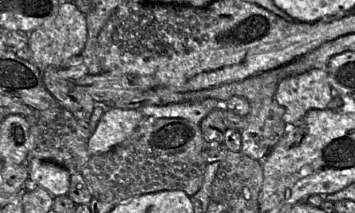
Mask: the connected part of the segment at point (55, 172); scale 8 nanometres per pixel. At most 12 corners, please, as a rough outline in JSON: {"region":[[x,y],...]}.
{"region":[[30,157],[25,190],[44,188],[67,195],[70,172],[51,161]]}

